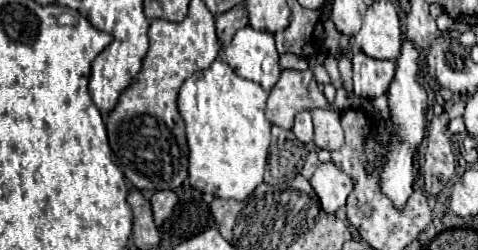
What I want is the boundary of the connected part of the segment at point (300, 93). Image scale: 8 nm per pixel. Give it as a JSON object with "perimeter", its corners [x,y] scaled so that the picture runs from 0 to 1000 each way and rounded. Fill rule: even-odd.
{"perimeter":[[[590,280],[586,320],[565,360],[556,408],[556,472],[569,496],[607,520],[615,496],[615,464],[632,440],[653,432],[703,440],[703,424],[690,416],[665,352],[649,280]]]}

